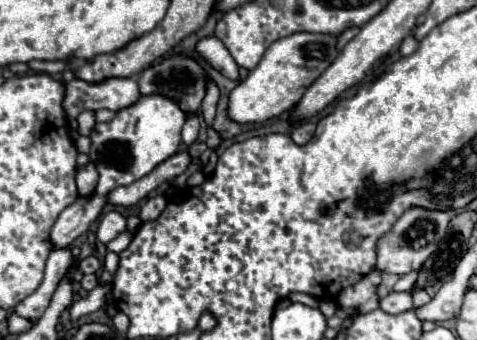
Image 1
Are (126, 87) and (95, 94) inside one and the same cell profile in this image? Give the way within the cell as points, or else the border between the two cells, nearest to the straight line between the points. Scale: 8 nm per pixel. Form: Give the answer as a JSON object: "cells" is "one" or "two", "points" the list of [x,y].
{"cells":"one","points":[[117,84]]}

